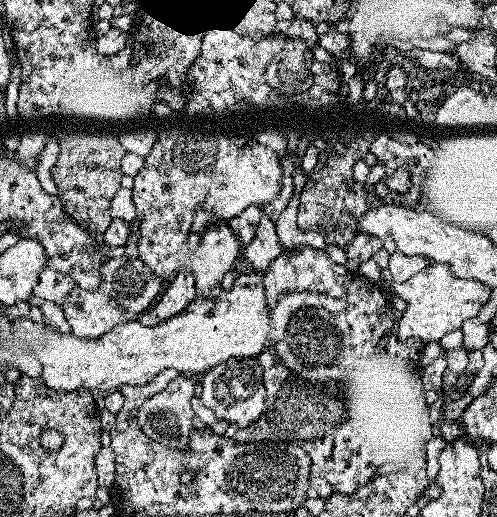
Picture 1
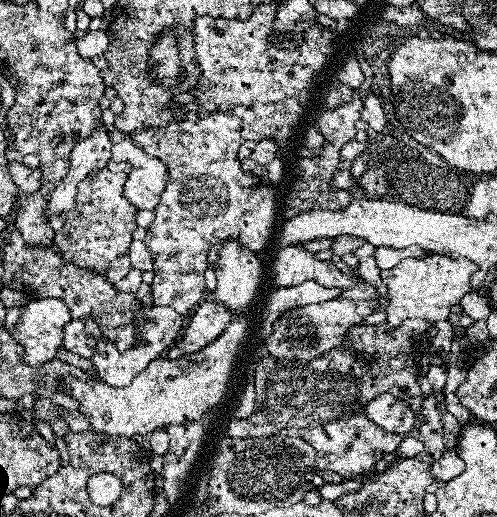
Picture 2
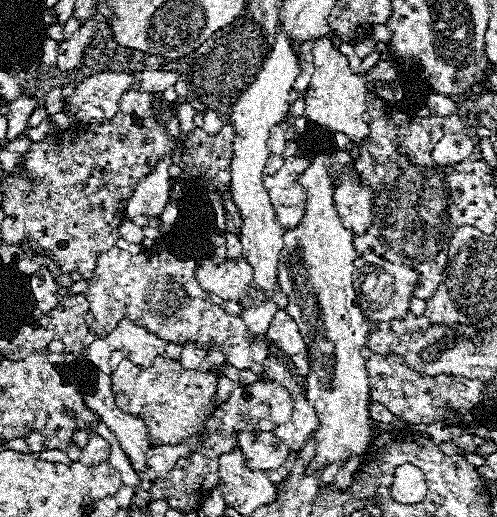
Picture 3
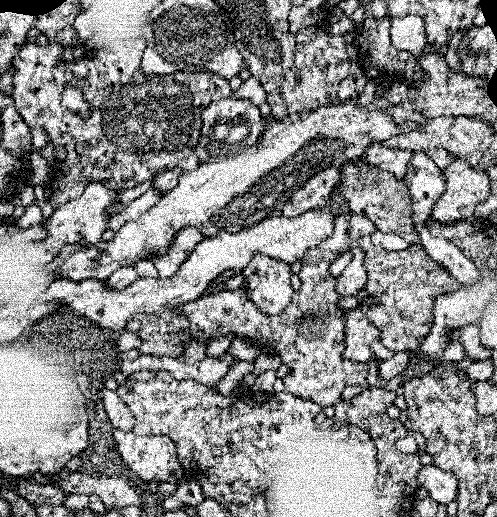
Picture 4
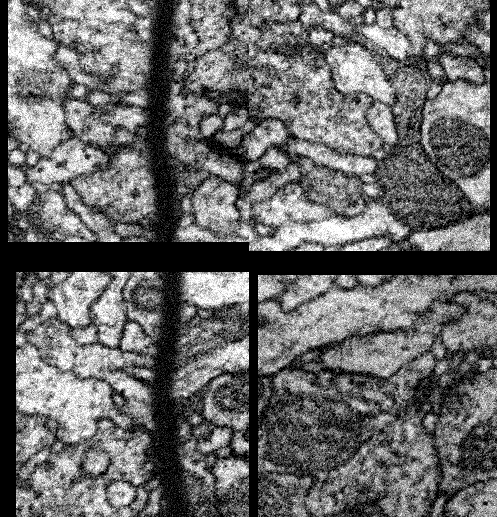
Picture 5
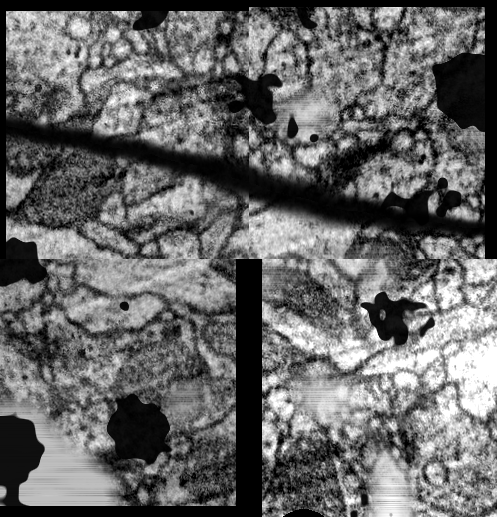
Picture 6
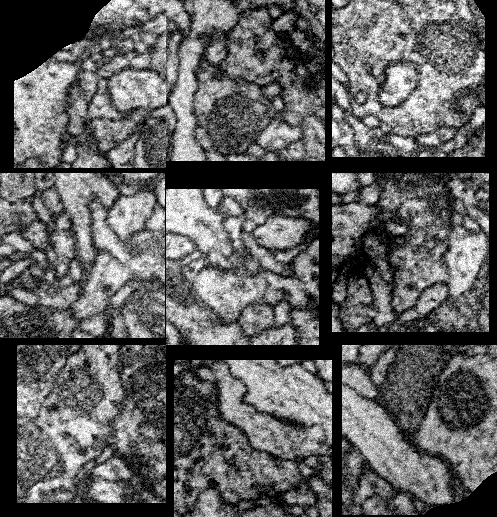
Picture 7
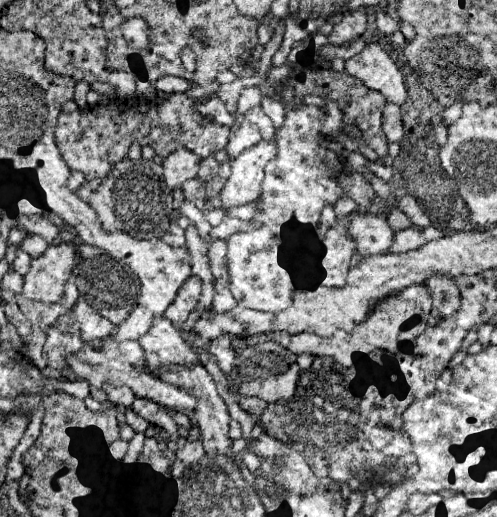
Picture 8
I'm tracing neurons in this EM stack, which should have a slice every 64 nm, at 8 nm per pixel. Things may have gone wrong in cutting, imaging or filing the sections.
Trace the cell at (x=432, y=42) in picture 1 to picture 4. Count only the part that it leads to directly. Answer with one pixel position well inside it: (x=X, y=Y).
(x=52, y=515)

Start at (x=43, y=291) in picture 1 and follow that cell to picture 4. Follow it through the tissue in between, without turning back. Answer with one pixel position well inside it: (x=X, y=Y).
(x=424, y=181)

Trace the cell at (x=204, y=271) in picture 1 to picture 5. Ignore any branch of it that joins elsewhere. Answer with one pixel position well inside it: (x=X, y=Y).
(x=214, y=199)

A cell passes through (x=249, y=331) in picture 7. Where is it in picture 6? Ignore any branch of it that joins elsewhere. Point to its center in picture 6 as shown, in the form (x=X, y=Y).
(x=212, y=240)

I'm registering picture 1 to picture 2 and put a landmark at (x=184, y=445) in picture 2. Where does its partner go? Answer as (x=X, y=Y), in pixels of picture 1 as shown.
(x=138, y=405)

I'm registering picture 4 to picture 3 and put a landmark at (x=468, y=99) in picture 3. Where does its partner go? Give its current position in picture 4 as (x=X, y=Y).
(x=26, y=105)

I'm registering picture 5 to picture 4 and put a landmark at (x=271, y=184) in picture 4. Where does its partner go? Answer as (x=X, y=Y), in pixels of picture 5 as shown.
(x=201, y=343)

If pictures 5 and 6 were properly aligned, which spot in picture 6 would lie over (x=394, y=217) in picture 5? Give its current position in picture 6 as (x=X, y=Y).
(x=94, y=214)

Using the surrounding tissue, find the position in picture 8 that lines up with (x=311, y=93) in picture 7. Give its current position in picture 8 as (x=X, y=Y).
(x=155, y=118)

